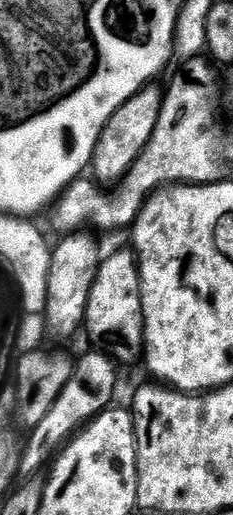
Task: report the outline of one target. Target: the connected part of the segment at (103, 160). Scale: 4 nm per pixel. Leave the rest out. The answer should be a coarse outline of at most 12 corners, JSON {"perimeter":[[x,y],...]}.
{"perimeter":[[144,86],[109,116],[89,163],[122,182],[141,156],[164,91]]}

